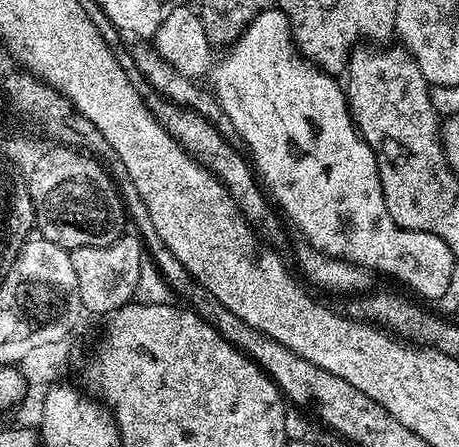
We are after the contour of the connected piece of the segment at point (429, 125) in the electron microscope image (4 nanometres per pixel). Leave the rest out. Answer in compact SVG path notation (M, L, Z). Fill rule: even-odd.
M365 46L356 47L355 51L349 61L349 77L351 76L351 81L345 84L345 95L349 101L349 107L351 109L352 117L358 127L359 134L362 137L367 137L369 135L382 135L384 139L391 139L393 137L401 141L430 141L433 139L434 135L441 132L441 117L435 112L433 102L430 101L431 89L428 85L427 79L421 74L421 70L417 66L417 62L410 54L408 54L406 48L402 46L396 46L396 48L391 48L395 46Z

